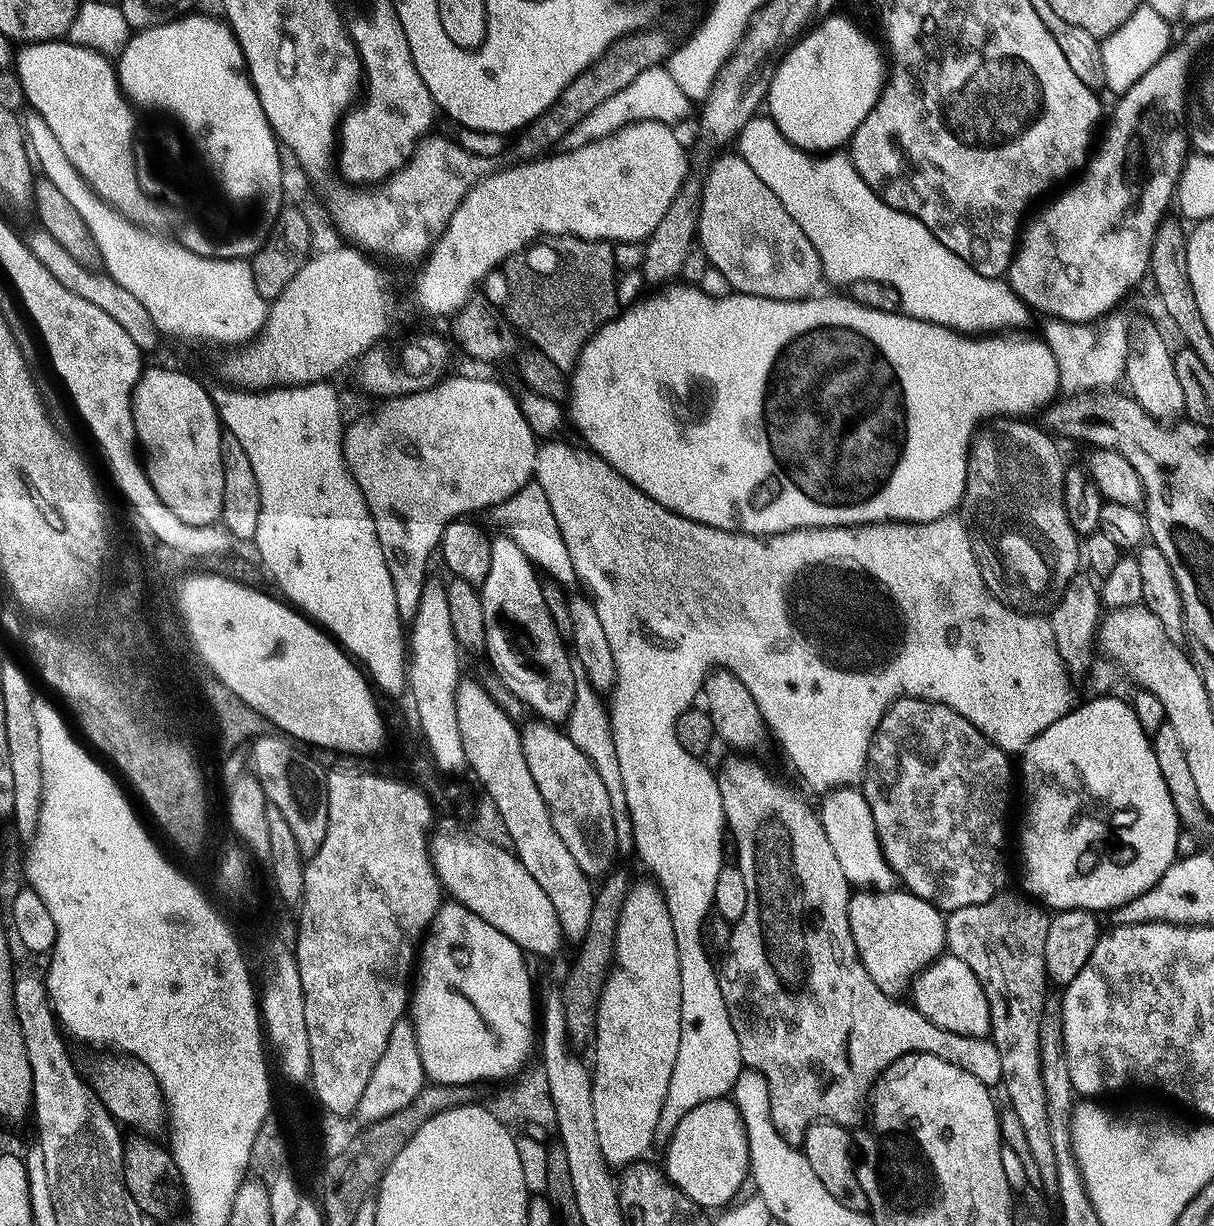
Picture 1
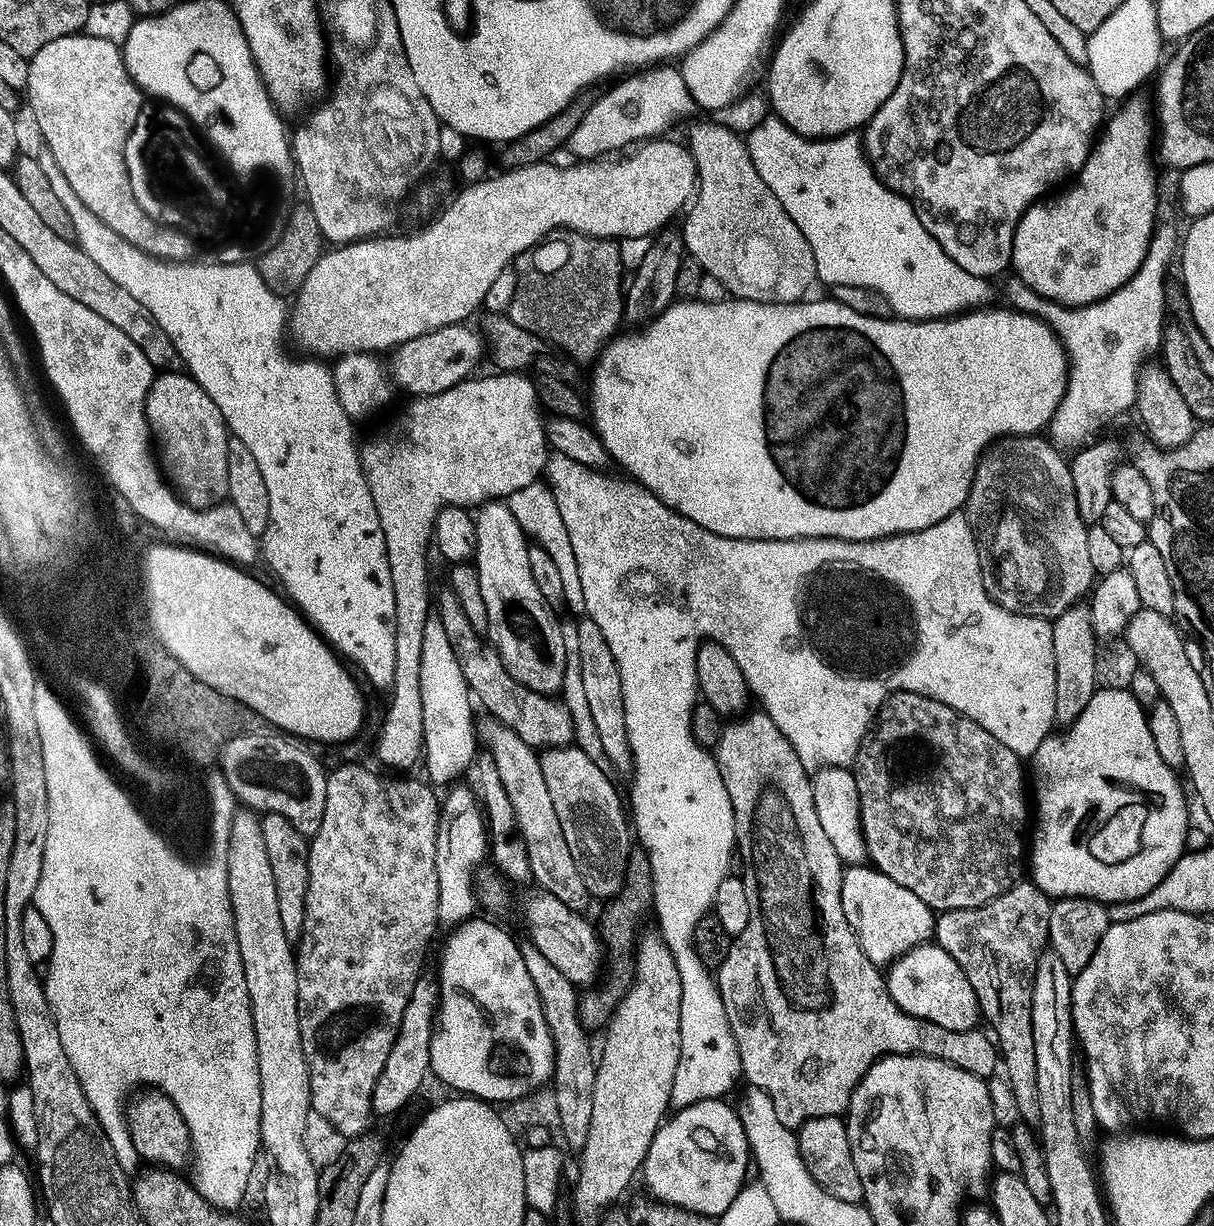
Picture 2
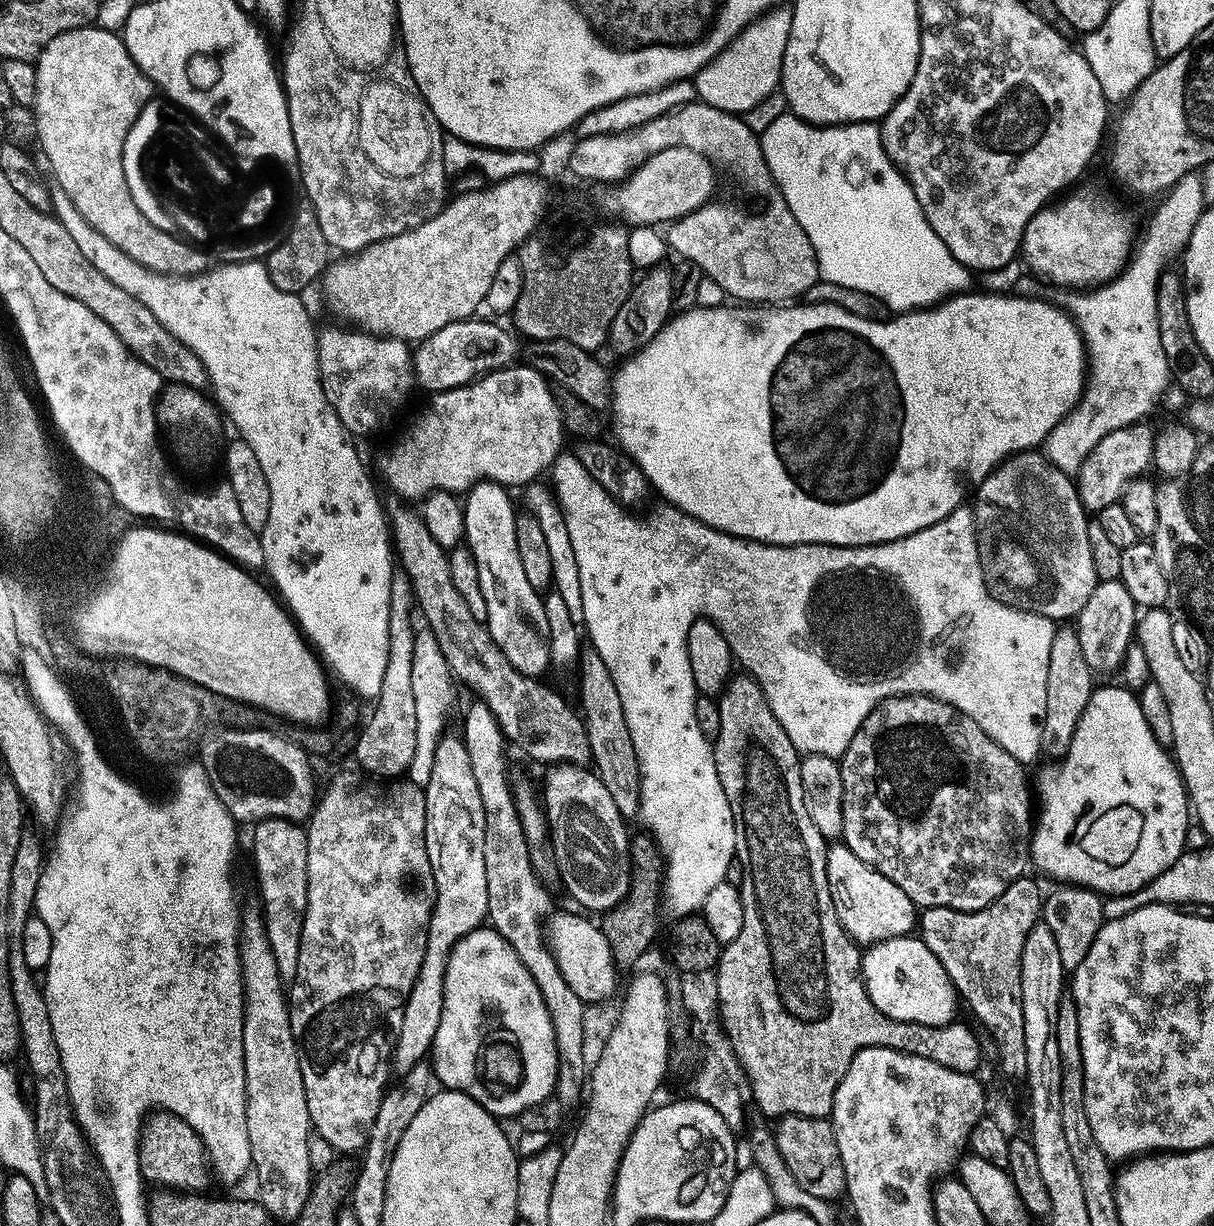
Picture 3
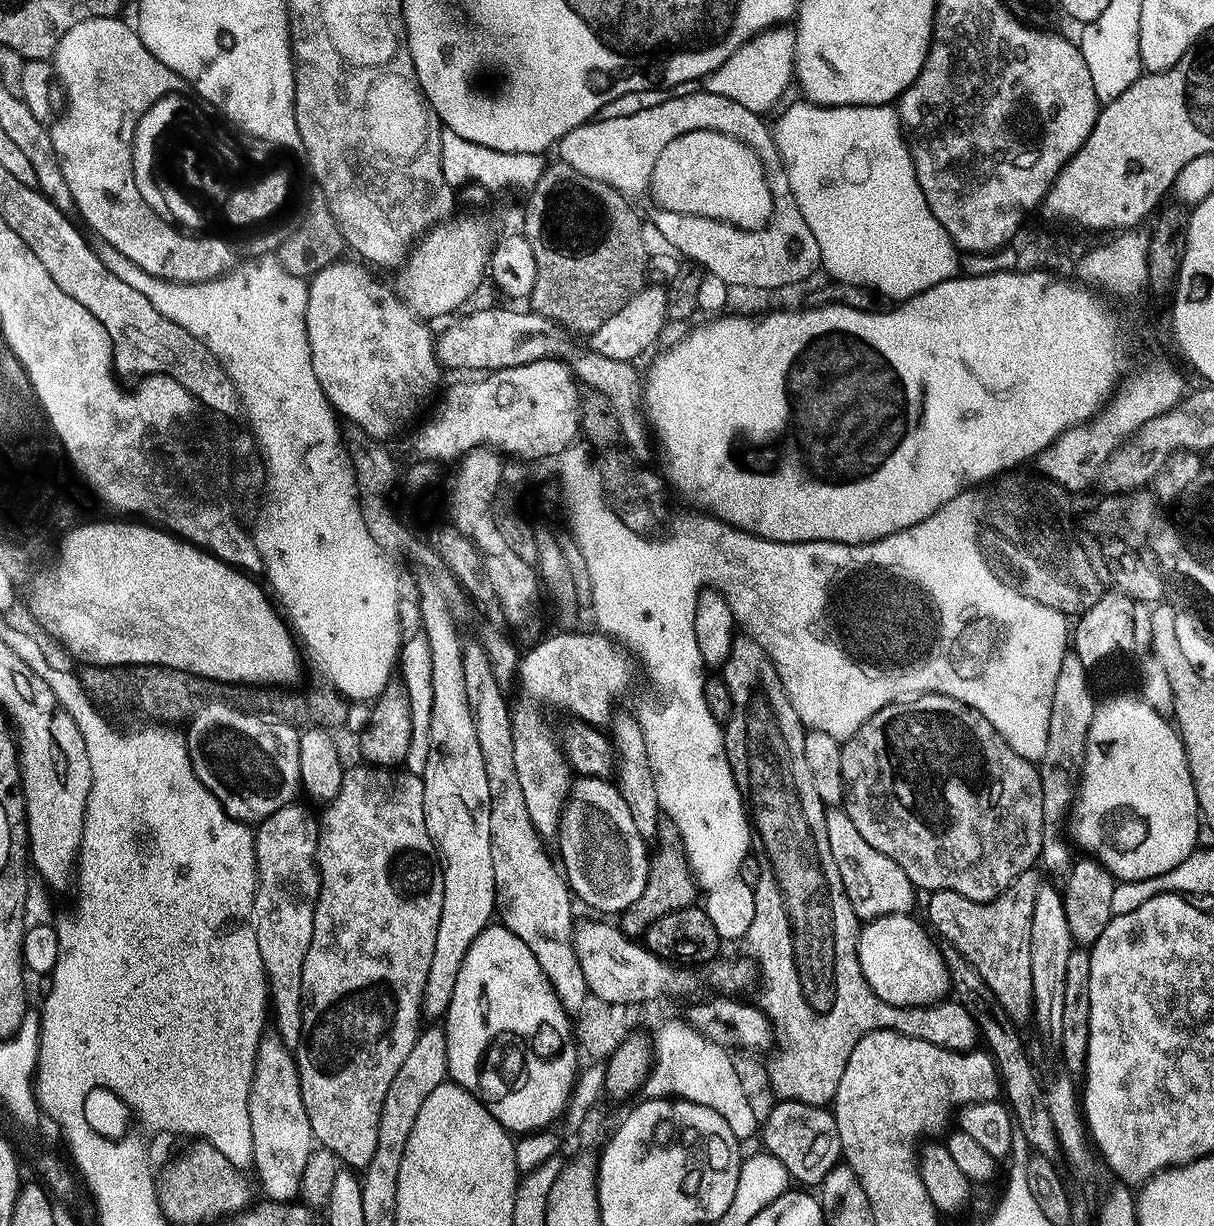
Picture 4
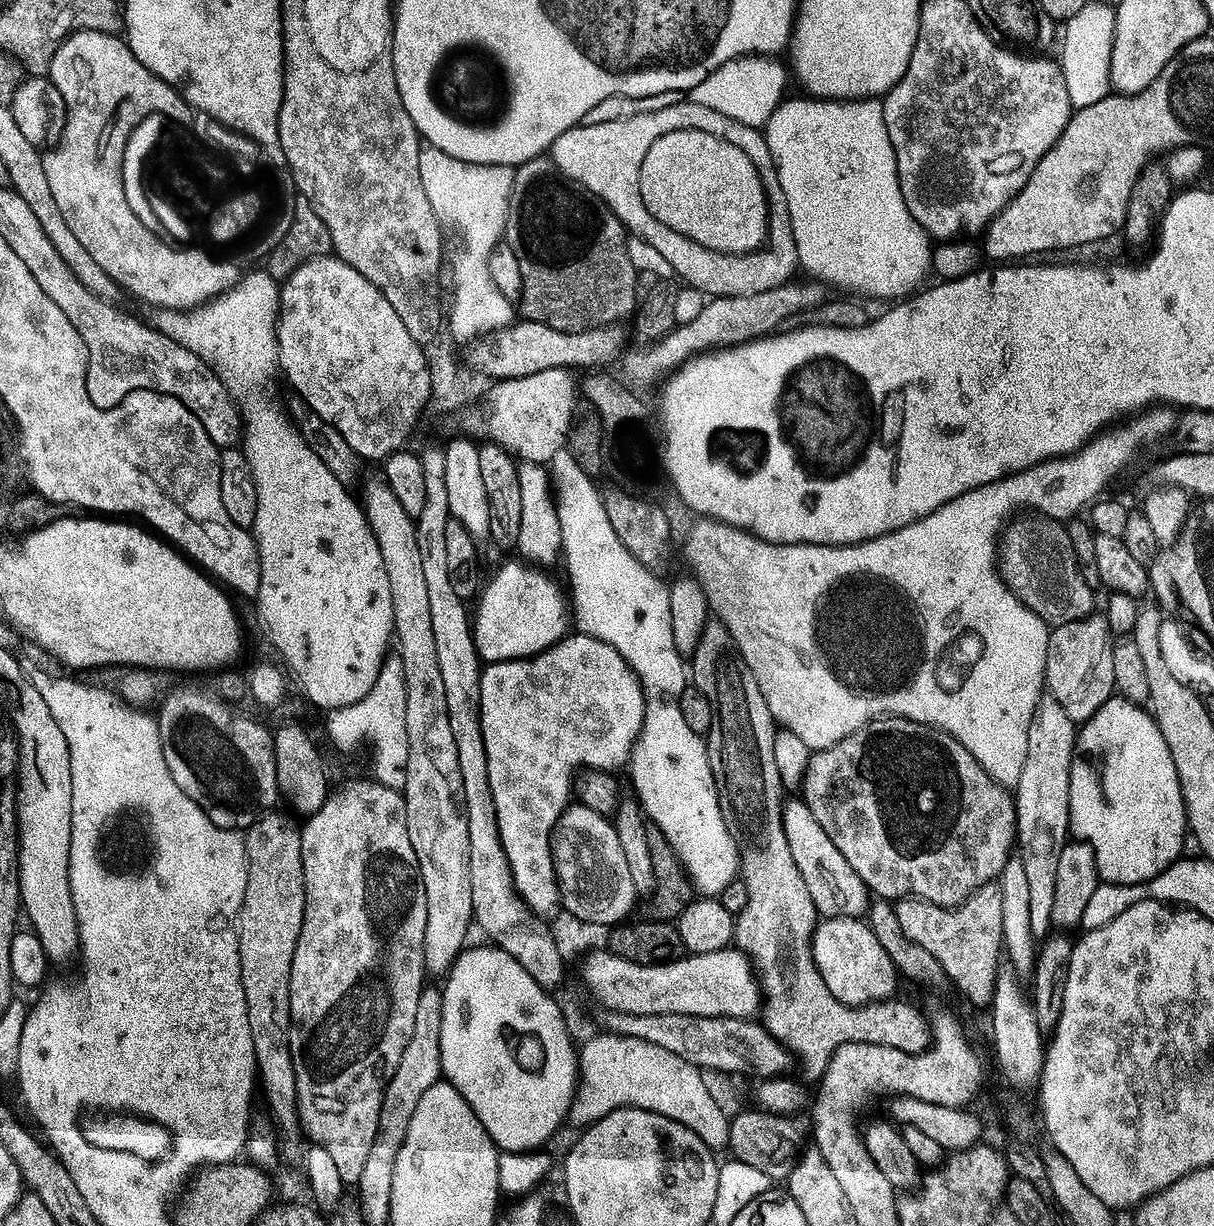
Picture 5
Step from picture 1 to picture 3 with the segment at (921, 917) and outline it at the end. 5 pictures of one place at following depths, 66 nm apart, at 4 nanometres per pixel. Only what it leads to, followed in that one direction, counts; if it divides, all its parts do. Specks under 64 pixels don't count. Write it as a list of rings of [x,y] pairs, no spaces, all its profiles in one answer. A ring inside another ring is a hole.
[[[836,843],[828,849],[827,878],[839,924],[860,946],[871,946],[909,935],[918,924],[917,905],[912,903],[912,899],[899,886],[890,882],[890,878],[862,862],[845,843]]]

